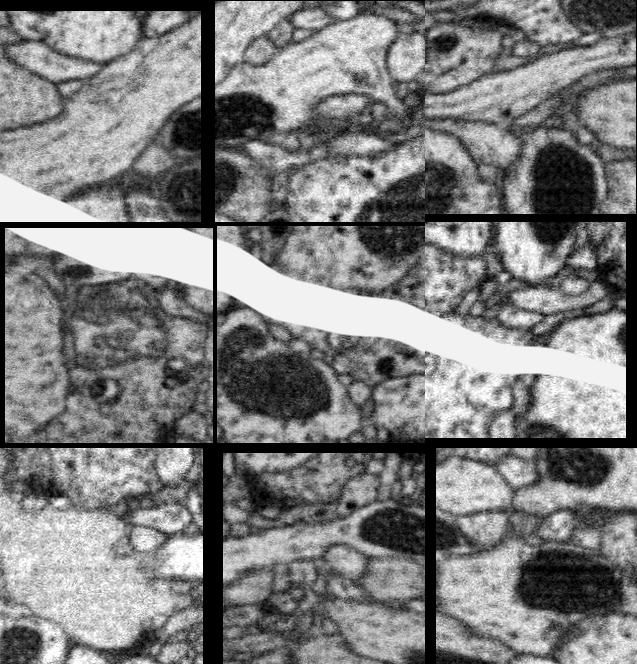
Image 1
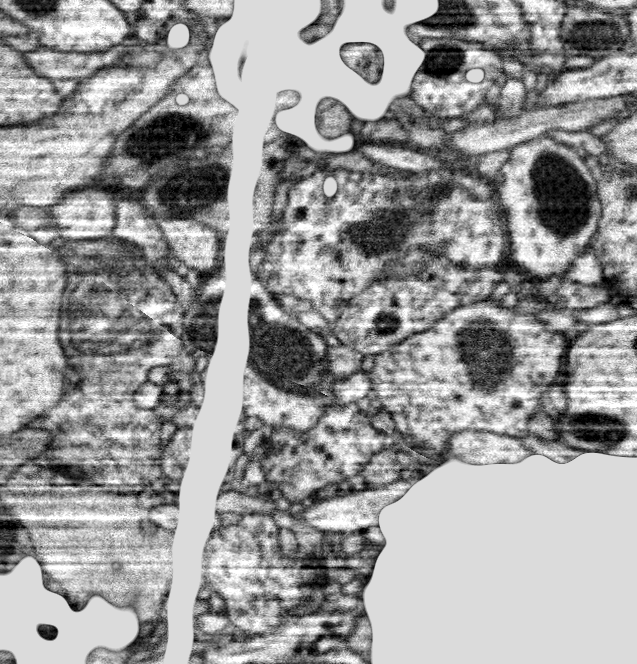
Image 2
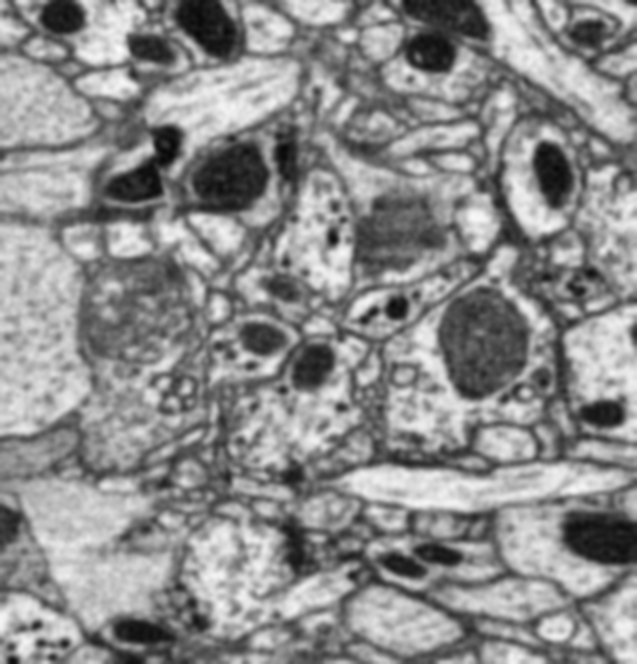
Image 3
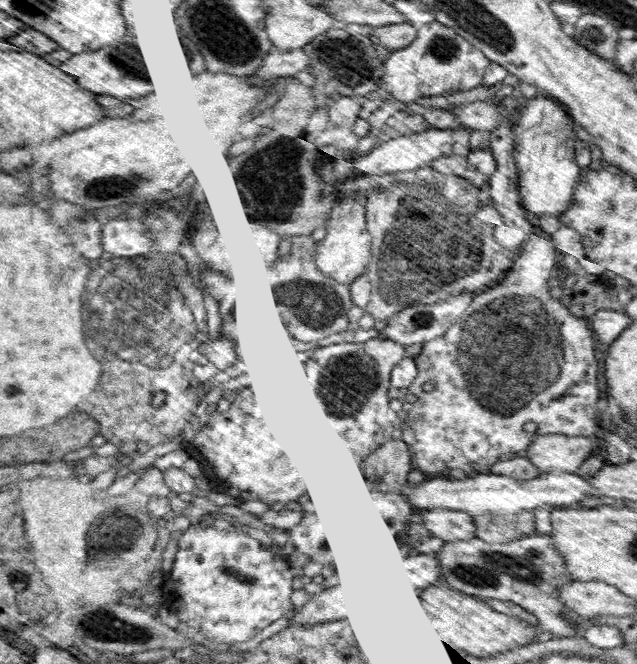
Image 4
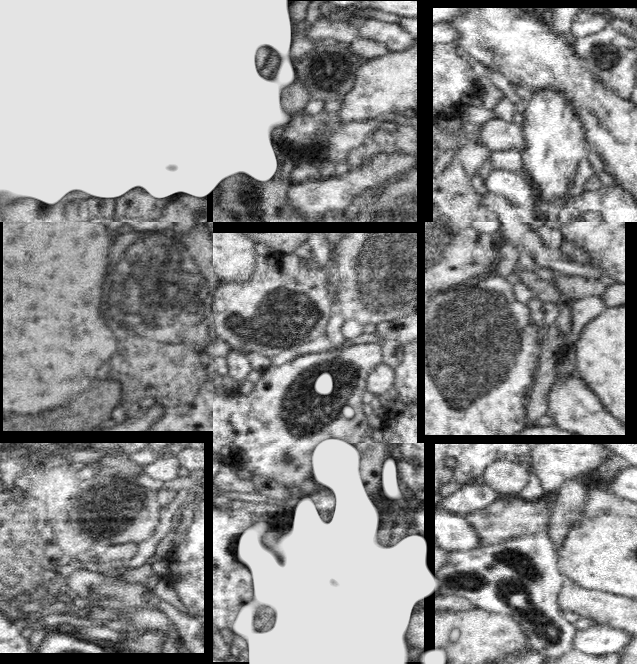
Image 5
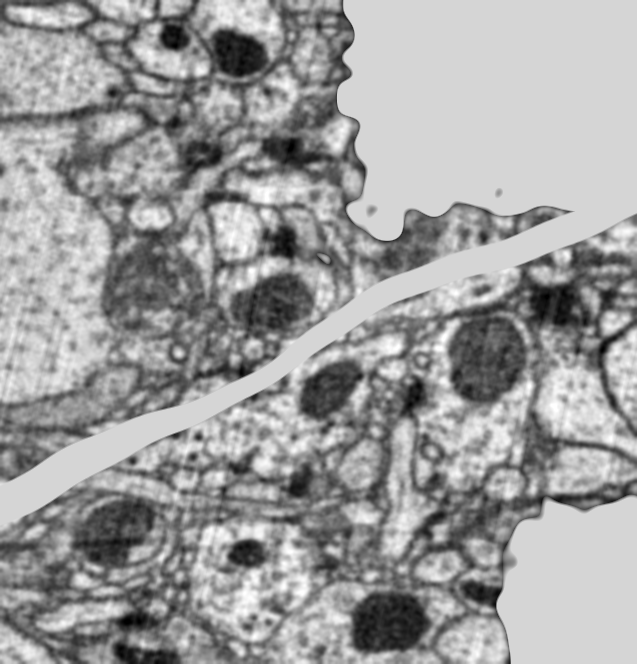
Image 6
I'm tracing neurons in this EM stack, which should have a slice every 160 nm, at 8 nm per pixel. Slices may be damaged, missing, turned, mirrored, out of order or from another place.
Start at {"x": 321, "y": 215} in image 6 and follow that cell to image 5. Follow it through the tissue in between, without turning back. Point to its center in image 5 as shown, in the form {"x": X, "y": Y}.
{"x": 314, "y": 199}

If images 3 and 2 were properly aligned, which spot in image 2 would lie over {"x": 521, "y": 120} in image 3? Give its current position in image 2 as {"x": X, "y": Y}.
{"x": 525, "y": 127}

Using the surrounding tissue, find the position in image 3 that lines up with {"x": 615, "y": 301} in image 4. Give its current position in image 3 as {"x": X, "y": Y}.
{"x": 586, "y": 290}

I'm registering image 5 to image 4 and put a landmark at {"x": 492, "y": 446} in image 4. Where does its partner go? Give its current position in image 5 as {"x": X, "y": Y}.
{"x": 474, "y": 450}

